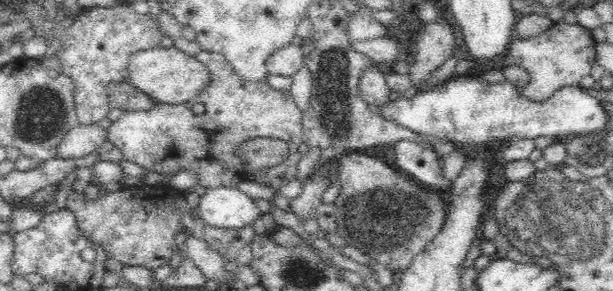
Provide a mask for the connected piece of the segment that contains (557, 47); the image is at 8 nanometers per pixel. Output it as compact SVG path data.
M559 21L537 37L513 39L507 55L513 59L513 65L519 65L529 73L529 83L523 87L523 95L535 103L541 103L561 87L581 87L583 77L591 75L591 63L597 61L595 51L597 43L589 29L579 23L569 25L567 21Z

